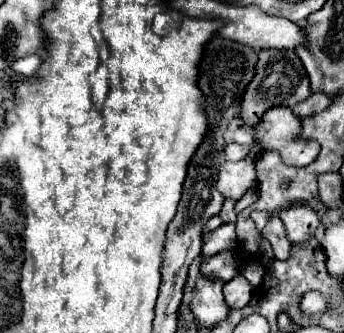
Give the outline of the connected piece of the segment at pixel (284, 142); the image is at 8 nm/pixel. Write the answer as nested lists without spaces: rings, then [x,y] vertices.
[[[289,107],[267,109],[253,127],[253,143],[259,151],[277,151],[285,165],[305,167],[319,153],[317,141],[301,139],[301,117]]]

